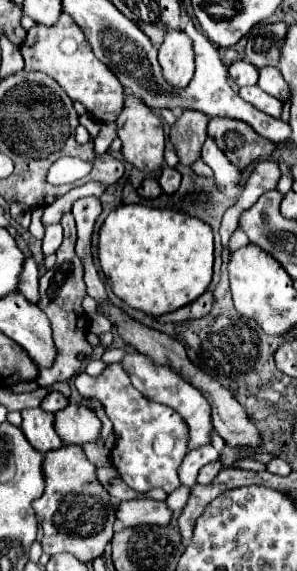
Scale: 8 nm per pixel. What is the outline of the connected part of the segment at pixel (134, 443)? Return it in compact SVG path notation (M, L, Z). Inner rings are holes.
M120 363L108 365L108 369L98 377L90 377L82 371L80 395L98 399L112 421L118 437L112 451L112 463L128 487L138 493L148 493L154 487L162 487L166 493L172 493L180 487L176 469L188 453L188 427L174 409L148 401L144 395L140 395Z

